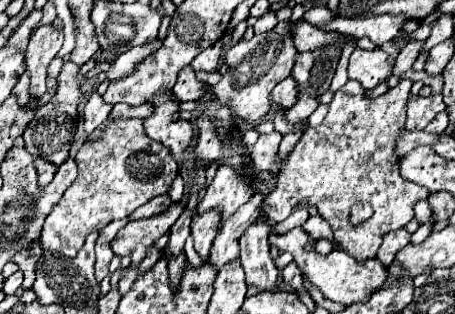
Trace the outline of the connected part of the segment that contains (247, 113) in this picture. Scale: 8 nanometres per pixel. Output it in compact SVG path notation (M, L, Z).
M279 22L271 32L253 36L249 42L241 40L227 50L227 72L215 86L211 86L211 96L221 100L223 104L229 104L233 120L257 124L271 108L271 90L277 86L277 82L291 76L295 54L297 50L293 46L289 22Z

